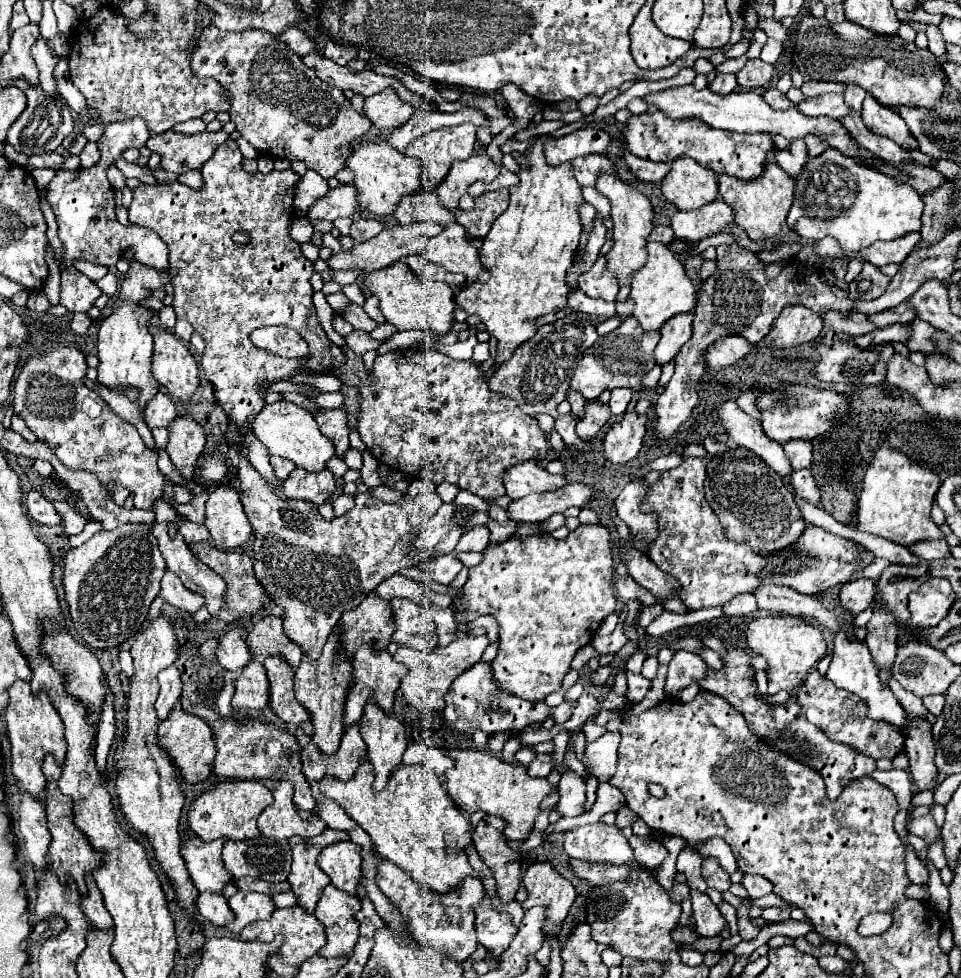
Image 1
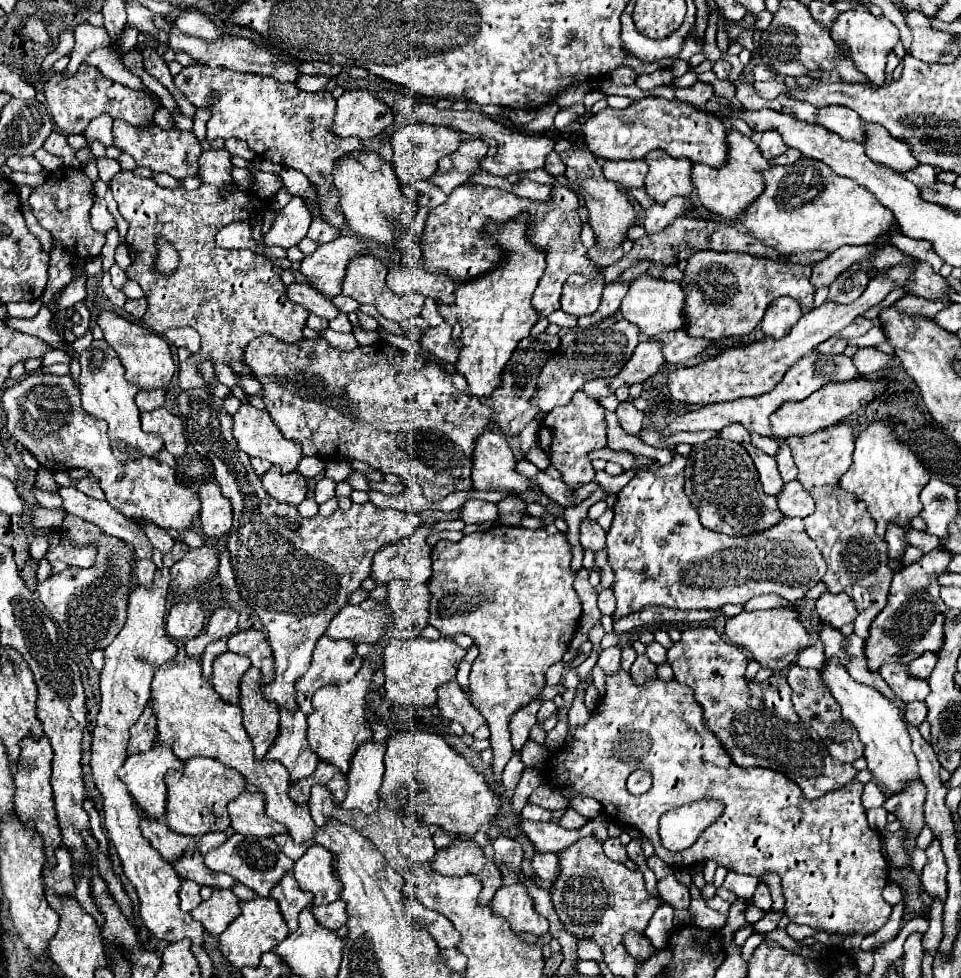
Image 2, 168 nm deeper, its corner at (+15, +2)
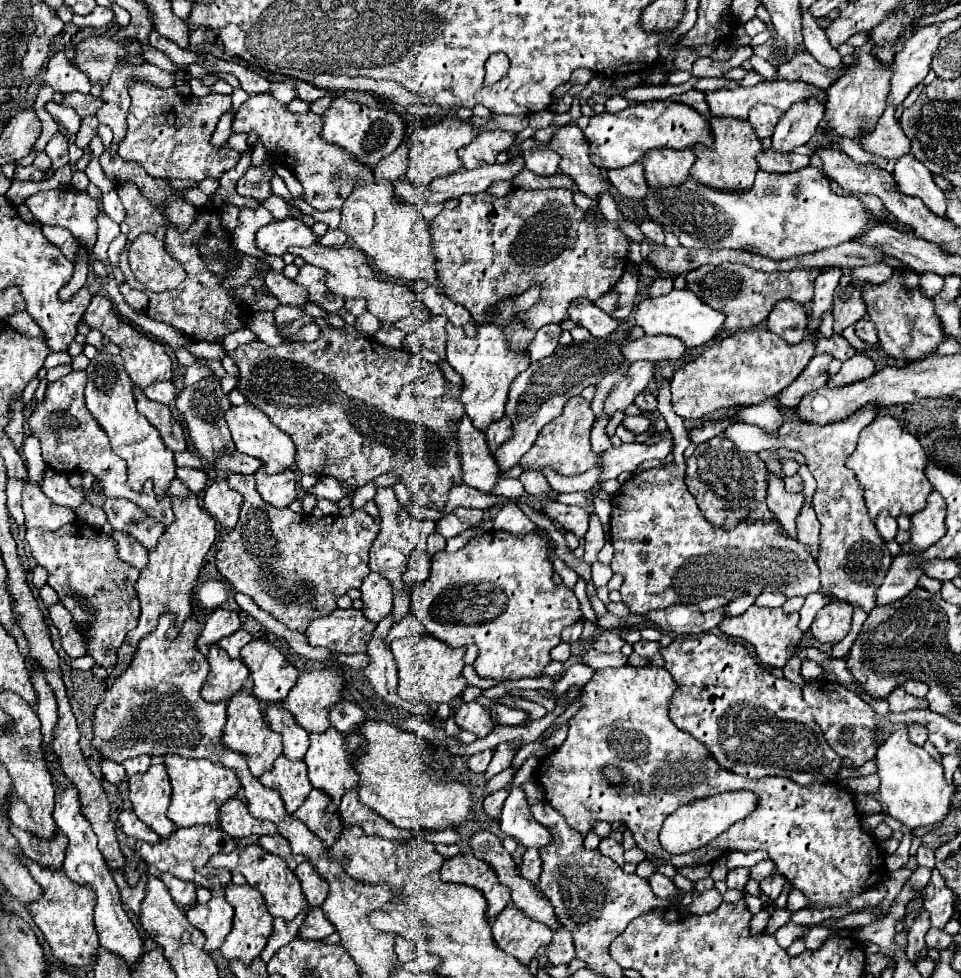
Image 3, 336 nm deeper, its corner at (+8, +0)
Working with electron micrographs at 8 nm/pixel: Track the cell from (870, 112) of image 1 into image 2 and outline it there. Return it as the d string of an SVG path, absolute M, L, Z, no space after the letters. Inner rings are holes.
M865 124L873 136L865 140L865 152L871 156L873 162L883 164L895 172L909 172L919 166L919 160L909 152L909 146L905 146L901 140L895 140L889 136L879 124Z

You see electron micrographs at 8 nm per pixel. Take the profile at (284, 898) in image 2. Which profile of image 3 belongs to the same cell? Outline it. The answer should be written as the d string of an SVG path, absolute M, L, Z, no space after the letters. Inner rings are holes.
M300 914L300 918L294 918L292 922L284 922L284 918L274 918L274 932L272 932L266 948L262 950L260 958L264 962L268 962L280 946L286 946L290 940L294 940L296 938L296 930L300 930L300 922L302 920L304 920L304 914Z

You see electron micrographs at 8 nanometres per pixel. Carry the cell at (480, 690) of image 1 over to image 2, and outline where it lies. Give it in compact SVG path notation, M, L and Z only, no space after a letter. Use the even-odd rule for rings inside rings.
M453 680L453 684L443 684L441 688L437 688L437 706L441 716L445 716L447 720L459 722L467 734L473 734L479 726L485 724L485 718L481 716L481 712L467 700L465 692L461 690L461 686L457 684L457 680Z

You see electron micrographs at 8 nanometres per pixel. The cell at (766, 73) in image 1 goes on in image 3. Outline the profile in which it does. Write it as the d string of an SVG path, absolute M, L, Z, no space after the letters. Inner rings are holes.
M698 58L692 66L692 74L706 78L706 76L724 76L732 70L730 62L714 62L712 58Z

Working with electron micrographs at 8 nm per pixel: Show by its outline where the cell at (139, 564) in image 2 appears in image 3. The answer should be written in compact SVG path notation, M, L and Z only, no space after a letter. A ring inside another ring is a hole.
M114 532L114 538L116 538L120 558L138 570L144 570L144 566L148 564L148 550L144 546L140 546L140 542L136 538L132 538L124 532Z

